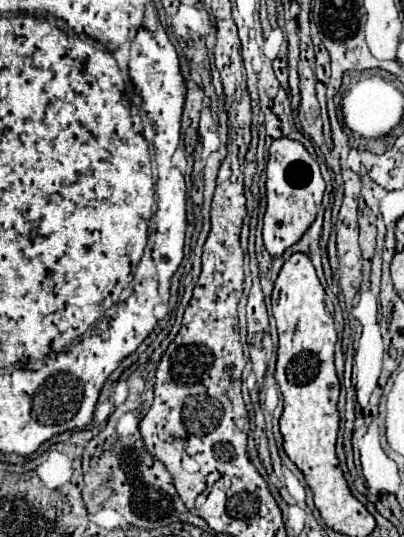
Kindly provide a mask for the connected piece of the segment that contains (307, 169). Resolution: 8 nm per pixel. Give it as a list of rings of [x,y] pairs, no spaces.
[[[277,139],[271,145],[265,173],[267,173],[267,211],[263,217],[263,245],[271,257],[281,257],[305,235],[305,231],[315,221],[321,209],[325,181],[319,173],[319,165],[307,153],[307,149],[291,139]]]

